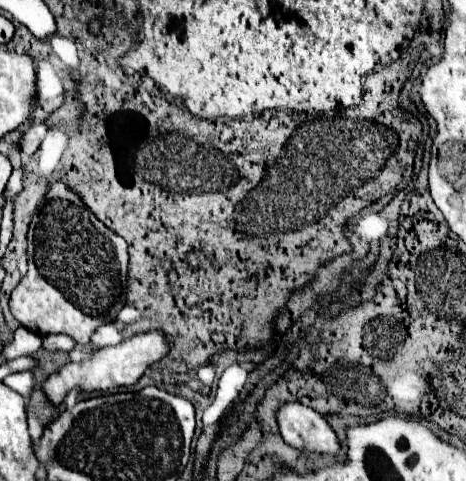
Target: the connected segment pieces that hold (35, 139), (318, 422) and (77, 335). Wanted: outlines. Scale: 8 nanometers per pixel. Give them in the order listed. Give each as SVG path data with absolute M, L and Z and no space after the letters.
M37 123L37 125L29 127L29 129L23 133L23 139L21 139L21 153L33 155L33 153L39 149L43 137L47 135L47 129L49 129L49 127L47 127L45 123Z
M285 403L277 413L277 421L285 443L295 449L319 455L337 455L341 449L327 417L301 403Z
M59 183L57 195L47 199L39 211L39 223L33 229L33 245L27 255L27 273L13 289L9 299L9 309L13 317L39 337L65 333L77 343L85 345L91 335L105 323L117 319L117 313L127 305L127 243L121 235L111 231L103 221L99 221L83 203L83 199Z

